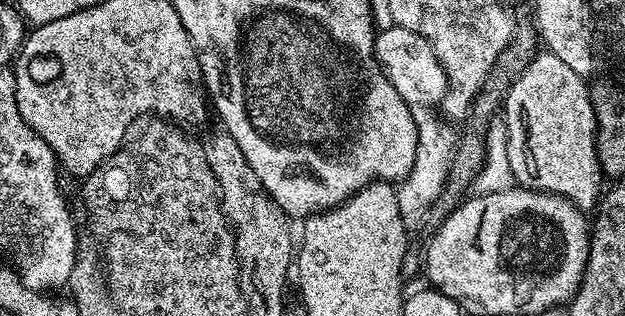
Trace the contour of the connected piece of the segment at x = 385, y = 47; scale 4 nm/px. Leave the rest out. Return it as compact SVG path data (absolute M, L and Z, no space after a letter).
M394 26L378 31L373 41L373 55L391 86L399 90L399 94L409 105L440 105L449 85L447 74L435 50L431 50L429 43L419 34L415 34L415 30L403 30Z

